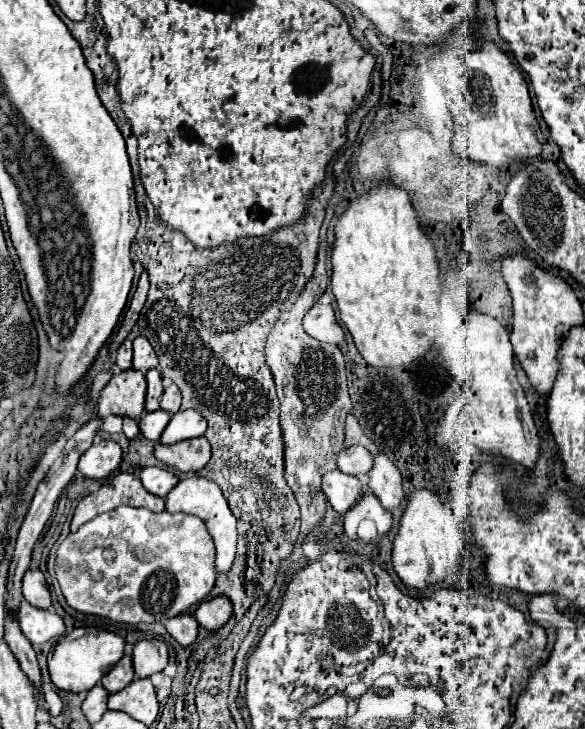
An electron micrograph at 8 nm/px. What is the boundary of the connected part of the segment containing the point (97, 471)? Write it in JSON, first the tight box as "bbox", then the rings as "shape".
{"bbox":[78,440,122,480],"shape":[[[98,440],[82,454],[78,462],[78,470],[86,478],[102,480],[120,466],[120,456],[122,450],[114,440]]]}

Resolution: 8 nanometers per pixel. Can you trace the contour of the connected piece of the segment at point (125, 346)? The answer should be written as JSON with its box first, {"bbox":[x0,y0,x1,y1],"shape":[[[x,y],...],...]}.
{"bbox":[116,340,132,370],"shape":[[[124,340],[118,348],[118,356],[116,356],[116,364],[120,370],[130,370],[132,368],[132,342]]]}

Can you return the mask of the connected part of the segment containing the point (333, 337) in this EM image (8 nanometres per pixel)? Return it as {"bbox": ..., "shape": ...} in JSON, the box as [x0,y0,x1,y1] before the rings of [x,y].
{"bbox":[304,304,344,344],"shape":[[[316,304],[312,310],[304,316],[304,330],[312,338],[326,342],[326,344],[342,344],[344,342],[344,330],[336,320],[334,308],[330,304]]]}

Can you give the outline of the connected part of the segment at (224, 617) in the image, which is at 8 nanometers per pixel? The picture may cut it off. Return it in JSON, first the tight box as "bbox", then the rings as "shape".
{"bbox":[196,596,232,632],"shape":[[[226,596],[204,600],[196,610],[196,620],[208,632],[220,630],[232,616],[232,602]]]}

